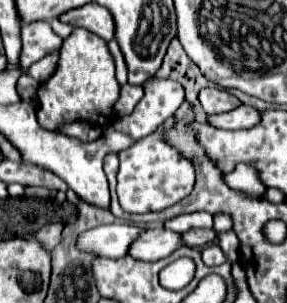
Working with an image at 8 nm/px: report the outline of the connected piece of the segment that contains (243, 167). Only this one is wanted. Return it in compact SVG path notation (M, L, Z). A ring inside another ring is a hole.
M239 163L235 167L233 173L229 173L225 177L225 181L229 181L229 185L233 189L239 189L239 191L245 191L247 195L253 195L253 197L259 197L265 193L265 185L263 181L259 179L259 171L251 165L251 163Z

